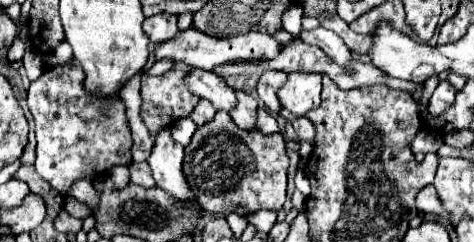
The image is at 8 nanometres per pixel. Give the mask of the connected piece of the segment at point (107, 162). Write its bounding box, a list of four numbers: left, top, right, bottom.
[28,63,132,195]

